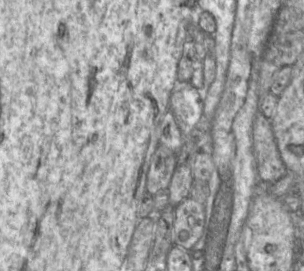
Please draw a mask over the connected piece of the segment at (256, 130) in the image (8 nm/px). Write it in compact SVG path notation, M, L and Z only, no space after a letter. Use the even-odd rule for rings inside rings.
M260 110L253 123L253 142L259 183L275 183L284 177L288 170L277 148L271 119L267 119Z

